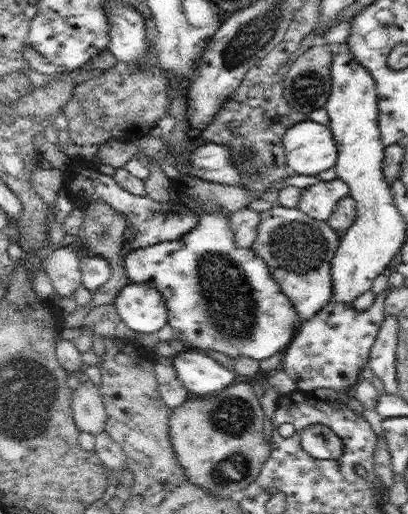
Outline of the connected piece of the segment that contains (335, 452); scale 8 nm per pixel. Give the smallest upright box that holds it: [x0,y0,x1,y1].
[299,425,345,459]

